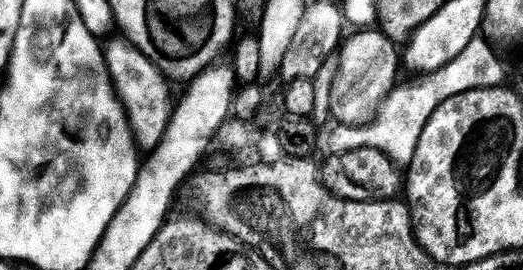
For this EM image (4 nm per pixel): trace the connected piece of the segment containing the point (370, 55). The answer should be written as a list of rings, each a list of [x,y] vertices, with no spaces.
[[[367,28],[355,33],[357,34],[351,38],[349,36],[344,41],[340,53],[340,56],[342,56],[339,68],[345,75],[334,84],[331,96],[331,112],[337,118],[335,120],[344,126],[364,125],[366,121],[376,117],[381,102],[380,96],[378,97],[377,84],[373,80],[360,79],[363,76],[371,75],[382,59],[384,72],[391,74],[394,72],[399,60],[396,43],[389,40],[381,30]]]

